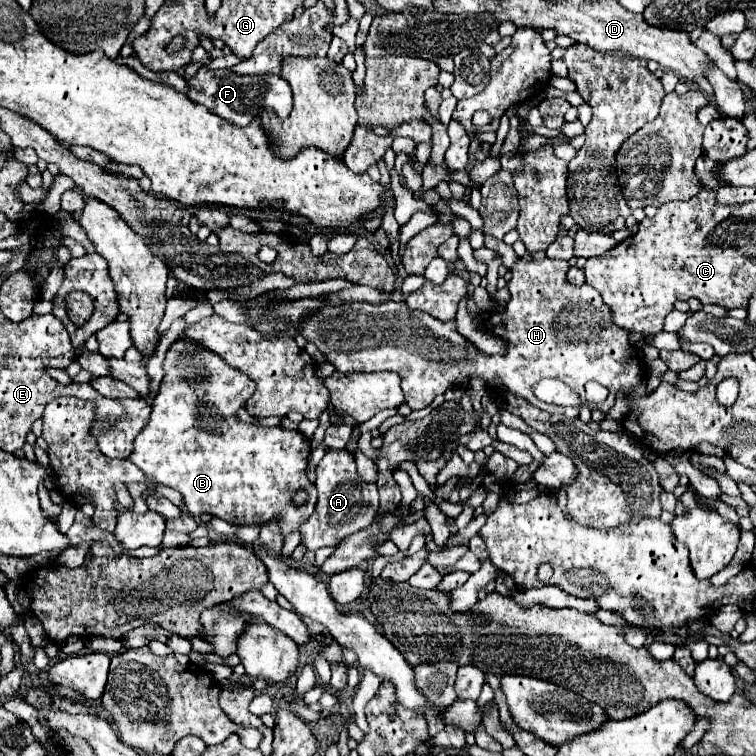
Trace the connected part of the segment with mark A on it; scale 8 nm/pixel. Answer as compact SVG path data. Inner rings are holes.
M330 449L320 459L320 463L316 467L316 475L318 475L318 479L316 479L318 503L316 503L316 509L310 515L310 519L306 519L306 523L302 523L302 527L300 527L302 541L310 551L316 551L316 549L328 547L328 545L338 545L342 539L342 533L340 533L342 525L344 525L344 537L366 529L378 511L376 483L366 483L364 479L360 479L360 475L356 473L354 455L350 455L348 451Z

